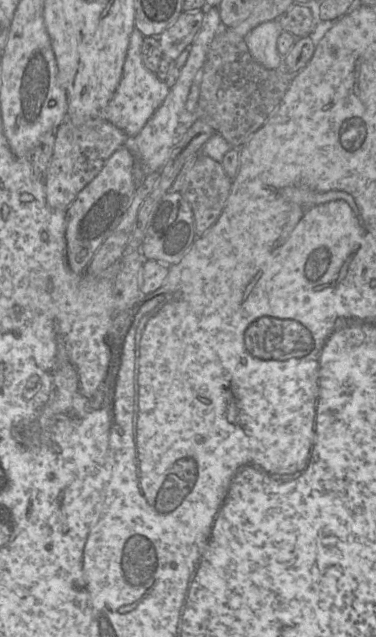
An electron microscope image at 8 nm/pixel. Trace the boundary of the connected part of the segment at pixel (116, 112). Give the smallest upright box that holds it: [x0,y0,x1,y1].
[102,27,169,139]

